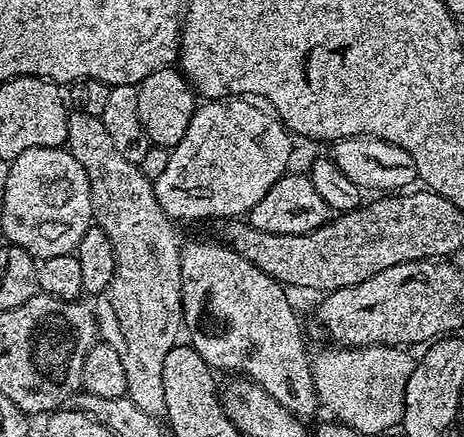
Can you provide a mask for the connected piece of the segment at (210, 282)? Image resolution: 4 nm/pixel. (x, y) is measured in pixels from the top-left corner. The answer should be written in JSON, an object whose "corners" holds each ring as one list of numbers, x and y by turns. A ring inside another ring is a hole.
{"corners":[[193,239,190,243,187,241,181,243,181,313,187,335,189,331,188,346,193,347,195,353,199,353,199,357,203,357,203,361,207,361,207,365,212,367,214,372,234,371,232,373,234,376,251,380,255,385,259,385,259,389,265,389,267,393,271,393,271,397,275,397,275,401,279,401,279,405,283,405,291,414,298,417,315,414,316,411,319,411,319,404,317,390,313,384,311,353,305,349,305,343,301,340,301,323,297,320,297,315,293,312,288,297,285,296,286,288,282,284,276,283,267,273,263,273,263,269,255,269,255,265,251,261,247,261,247,257,239,257,239,253,235,253,220,241,212,242,200,243,199,240]]}

